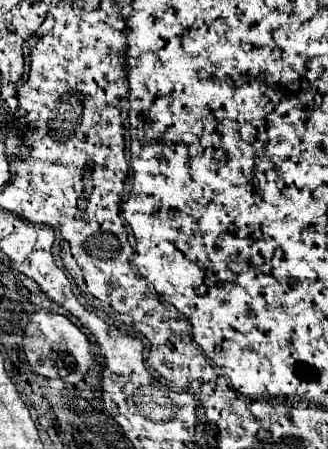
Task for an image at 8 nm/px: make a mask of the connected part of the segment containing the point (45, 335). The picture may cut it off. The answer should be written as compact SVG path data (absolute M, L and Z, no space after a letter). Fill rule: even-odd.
M38 310L30 324L26 326L26 336L30 336L30 350L24 350L30 362L30 368L44 376L44 378L60 378L66 382L80 382L90 372L92 362L96 362L94 344L88 340L88 336L74 326L64 314Z

